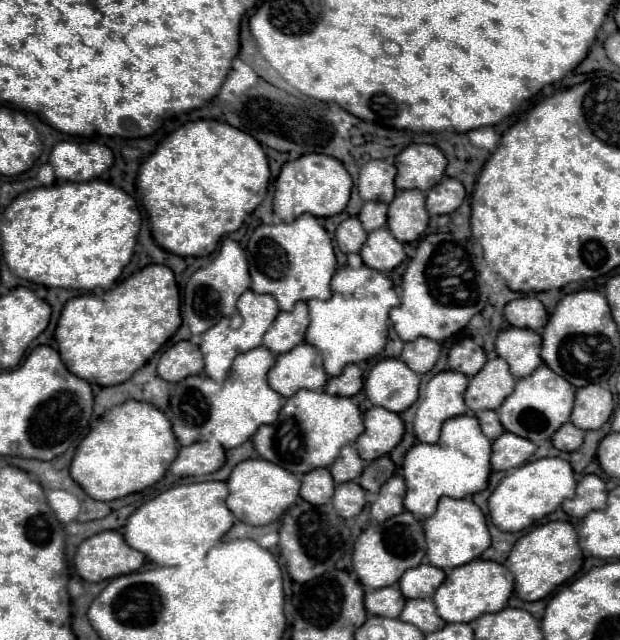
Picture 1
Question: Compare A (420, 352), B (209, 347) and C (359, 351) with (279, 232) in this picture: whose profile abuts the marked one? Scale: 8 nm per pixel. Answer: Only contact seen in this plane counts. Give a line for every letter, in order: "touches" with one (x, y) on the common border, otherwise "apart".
A: apart
B: touches (270, 295)
C: touches (330, 289)

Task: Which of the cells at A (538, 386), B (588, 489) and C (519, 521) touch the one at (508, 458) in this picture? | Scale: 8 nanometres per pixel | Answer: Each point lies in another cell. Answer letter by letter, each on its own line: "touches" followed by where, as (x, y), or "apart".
A: touches (522, 437)
B: apart
C: touches (520, 465)

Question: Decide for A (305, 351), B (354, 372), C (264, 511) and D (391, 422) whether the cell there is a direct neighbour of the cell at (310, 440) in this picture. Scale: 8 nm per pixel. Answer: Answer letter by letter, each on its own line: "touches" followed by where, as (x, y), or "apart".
A: touches (304, 388)
B: touches (337, 395)
C: touches (278, 465)
D: touches (363, 426)

